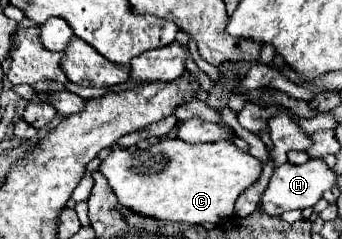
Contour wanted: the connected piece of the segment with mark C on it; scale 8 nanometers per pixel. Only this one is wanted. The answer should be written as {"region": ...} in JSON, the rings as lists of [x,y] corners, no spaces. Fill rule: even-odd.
{"region":[[[162,139],[146,151],[130,155],[128,149],[112,149],[100,163],[100,173],[108,179],[110,189],[120,205],[142,217],[176,223],[220,223],[232,217],[240,193],[260,177],[260,161],[240,151],[232,141],[190,145],[180,139]]]}

